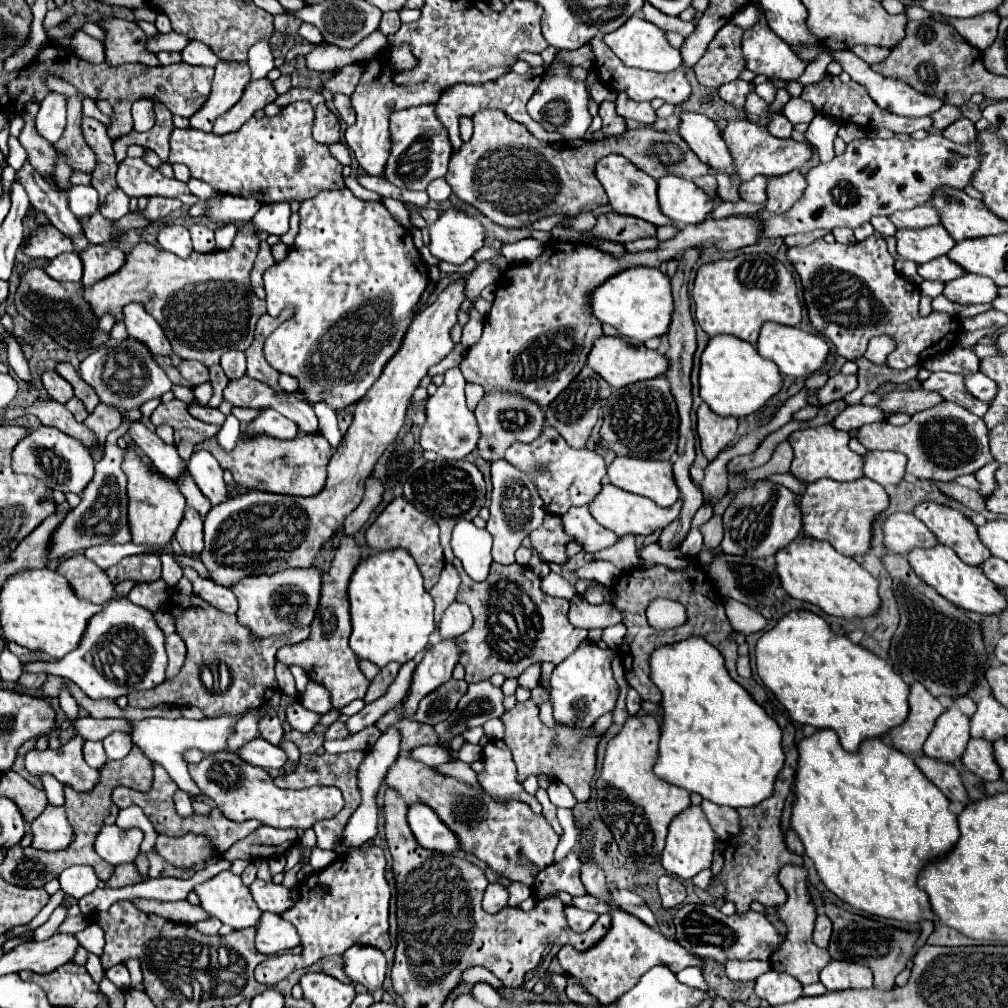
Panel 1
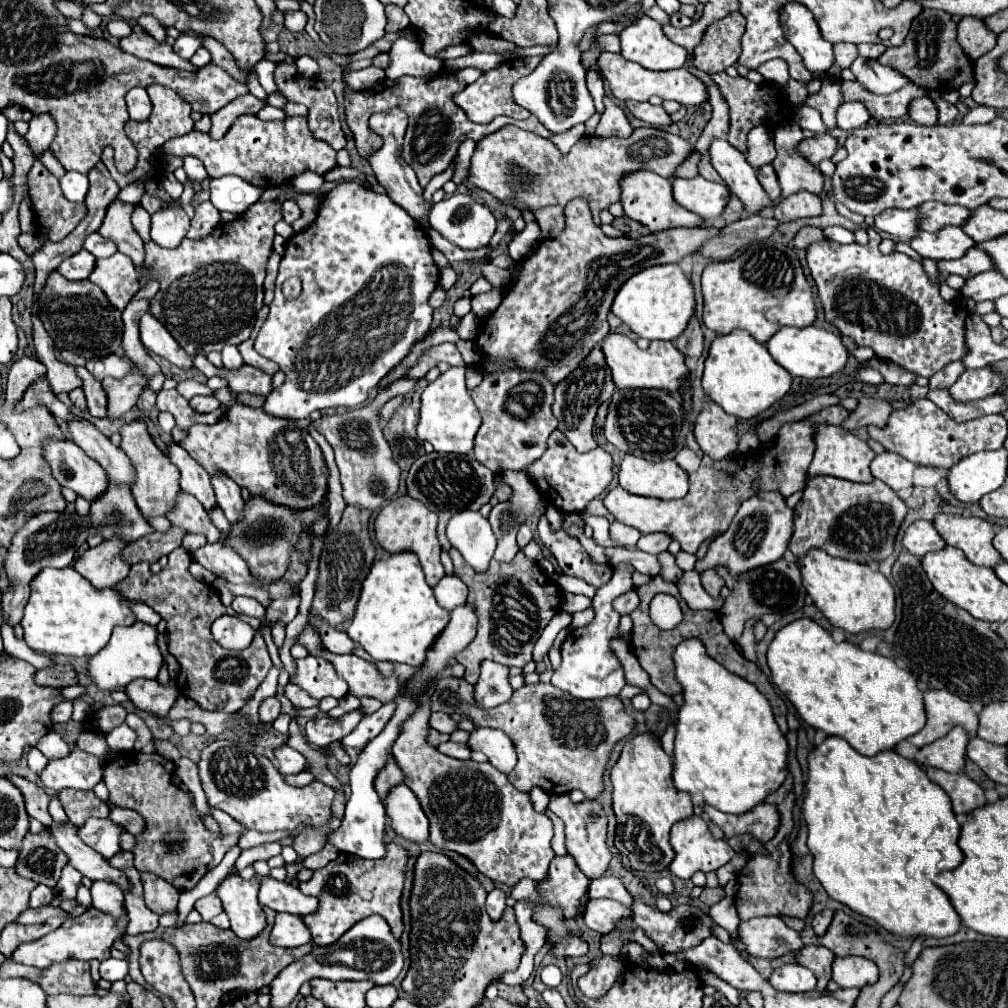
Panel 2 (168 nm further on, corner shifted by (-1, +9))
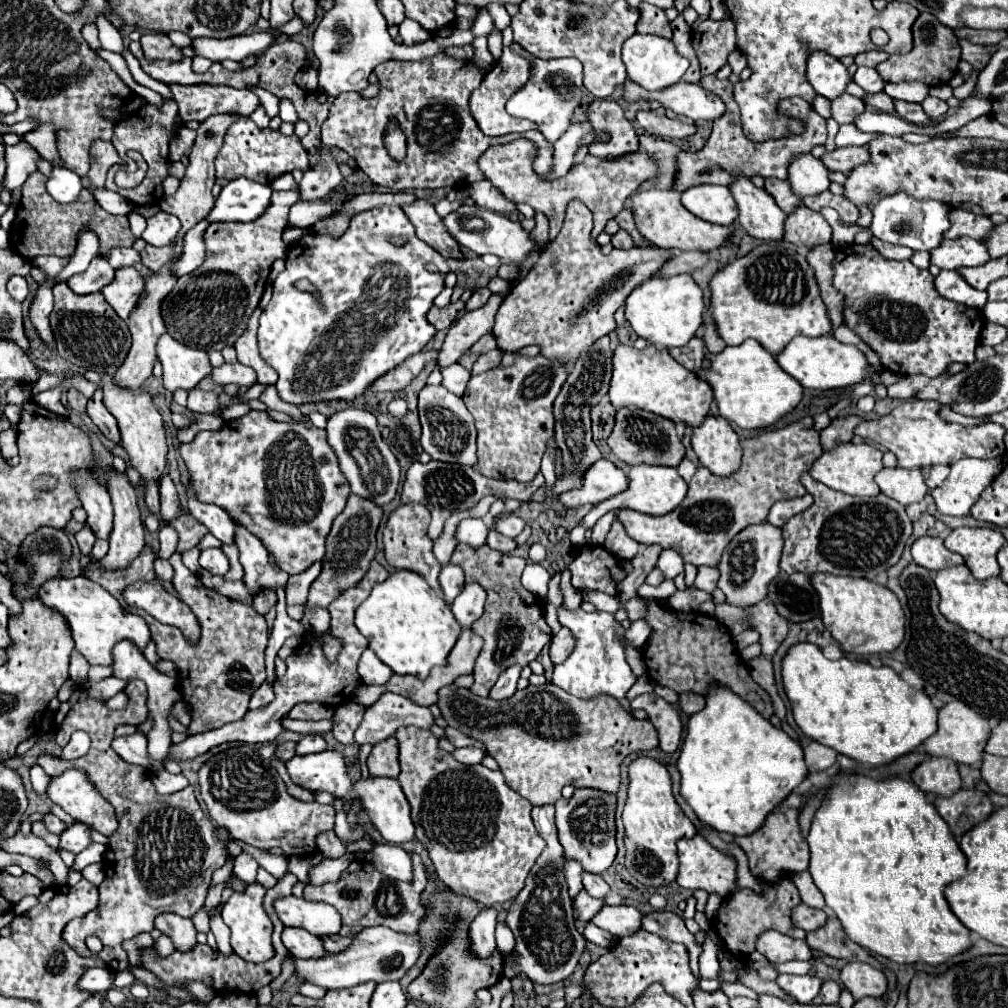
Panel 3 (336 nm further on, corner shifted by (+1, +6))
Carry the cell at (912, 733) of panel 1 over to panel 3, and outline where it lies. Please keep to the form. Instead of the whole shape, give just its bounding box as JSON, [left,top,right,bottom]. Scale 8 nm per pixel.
[922,702,990,766]

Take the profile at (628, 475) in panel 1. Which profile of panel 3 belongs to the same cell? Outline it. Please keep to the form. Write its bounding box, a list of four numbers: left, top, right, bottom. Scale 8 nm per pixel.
[570,464,686,546]

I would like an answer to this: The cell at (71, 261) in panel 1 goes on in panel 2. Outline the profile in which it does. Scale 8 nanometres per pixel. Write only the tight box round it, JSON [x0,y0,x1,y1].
[58,249,96,281]

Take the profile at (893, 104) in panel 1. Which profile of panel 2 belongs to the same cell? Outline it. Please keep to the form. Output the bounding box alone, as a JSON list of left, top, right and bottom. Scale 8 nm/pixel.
[850,57,908,95]

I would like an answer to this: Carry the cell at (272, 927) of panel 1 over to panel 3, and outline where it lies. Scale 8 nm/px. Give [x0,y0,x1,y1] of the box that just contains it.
[282,928,326,960]

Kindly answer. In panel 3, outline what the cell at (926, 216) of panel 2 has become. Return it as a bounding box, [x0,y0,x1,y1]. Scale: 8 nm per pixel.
[946,208,994,242]

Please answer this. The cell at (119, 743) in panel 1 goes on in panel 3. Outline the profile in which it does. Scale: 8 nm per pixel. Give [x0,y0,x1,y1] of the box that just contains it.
[112,732,162,772]

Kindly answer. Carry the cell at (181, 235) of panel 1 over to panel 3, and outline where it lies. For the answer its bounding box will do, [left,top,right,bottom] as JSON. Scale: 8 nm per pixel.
[142,212,180,246]

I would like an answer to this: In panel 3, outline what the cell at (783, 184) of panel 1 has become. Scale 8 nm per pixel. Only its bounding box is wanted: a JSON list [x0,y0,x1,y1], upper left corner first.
[784,204,832,250]

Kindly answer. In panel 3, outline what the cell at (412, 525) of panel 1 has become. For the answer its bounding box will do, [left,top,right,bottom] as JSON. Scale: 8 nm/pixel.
[384,504,442,592]

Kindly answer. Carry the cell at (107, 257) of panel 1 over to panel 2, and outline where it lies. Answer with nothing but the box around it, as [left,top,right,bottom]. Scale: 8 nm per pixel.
[88,253,140,311]

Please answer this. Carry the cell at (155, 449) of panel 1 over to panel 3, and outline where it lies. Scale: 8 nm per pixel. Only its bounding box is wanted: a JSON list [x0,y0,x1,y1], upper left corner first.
[188,494,236,544]

